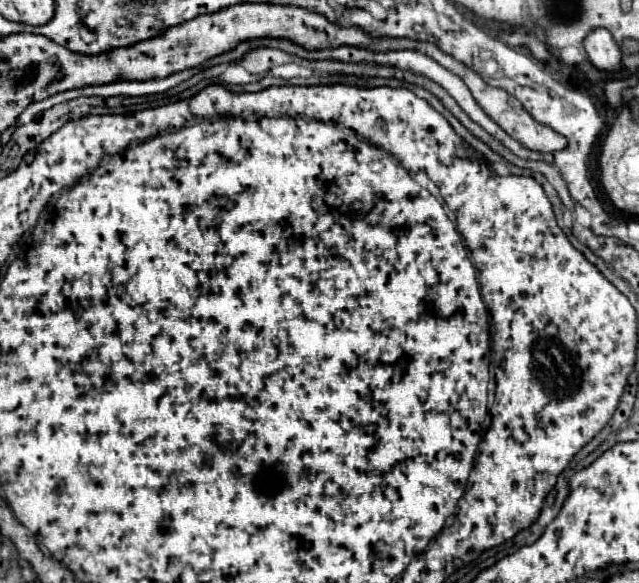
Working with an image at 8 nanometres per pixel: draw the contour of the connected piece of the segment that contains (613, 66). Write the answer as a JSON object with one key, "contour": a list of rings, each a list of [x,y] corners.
{"contour":[[[597,29],[585,37],[585,49],[589,61],[601,71],[621,69],[621,47],[607,29]]]}

